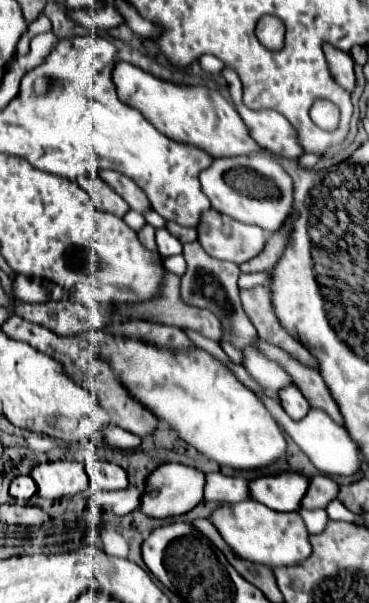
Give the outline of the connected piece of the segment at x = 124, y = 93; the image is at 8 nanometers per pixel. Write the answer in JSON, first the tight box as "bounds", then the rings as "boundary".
{"bounds":[113,61,259,157],"boundary":[[[123,61],[115,63],[113,83],[123,103],[139,109],[145,119],[151,121],[163,135],[179,143],[197,145],[213,157],[249,155],[259,151],[257,143],[247,135],[247,125],[239,113],[217,91],[207,91],[205,87],[177,87]]]}

